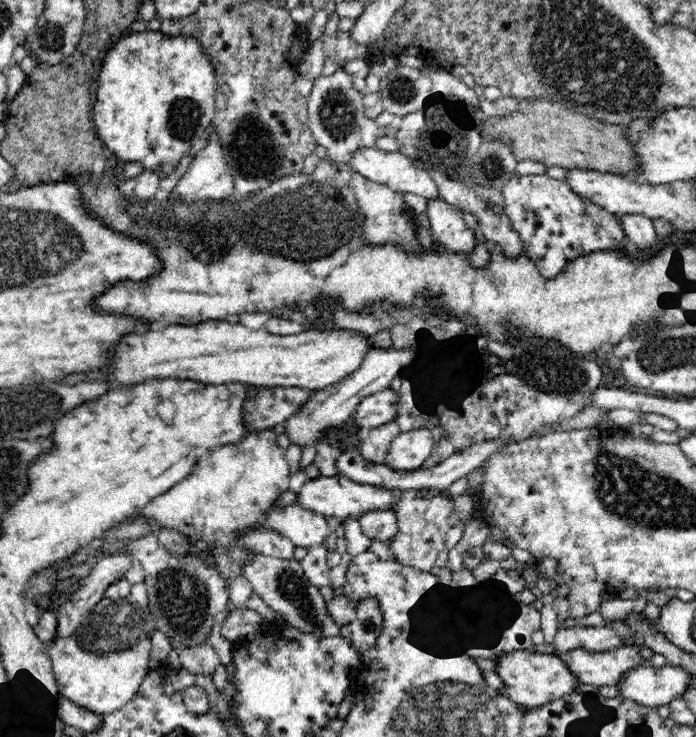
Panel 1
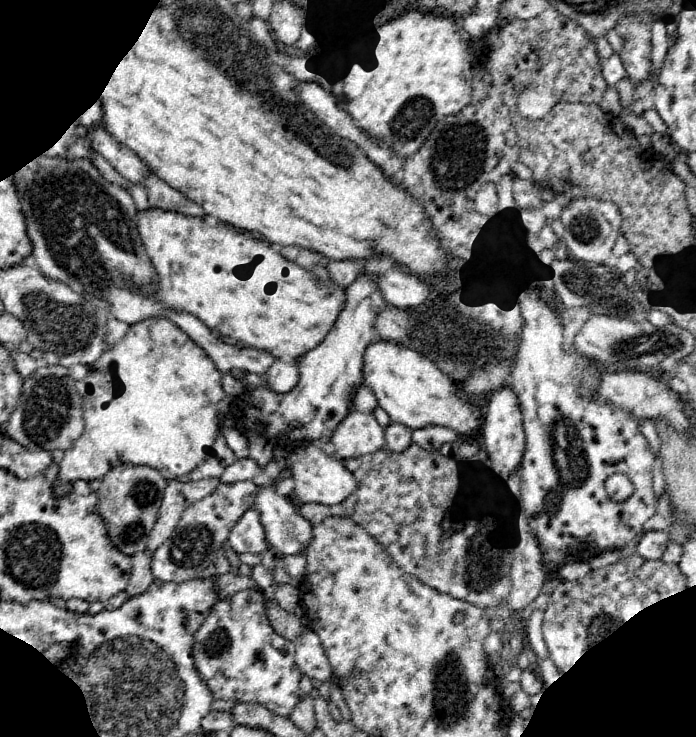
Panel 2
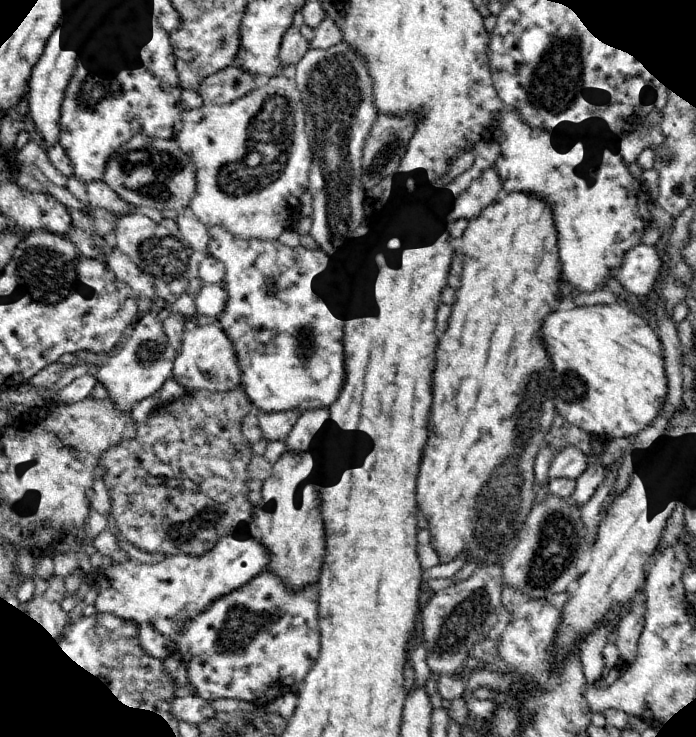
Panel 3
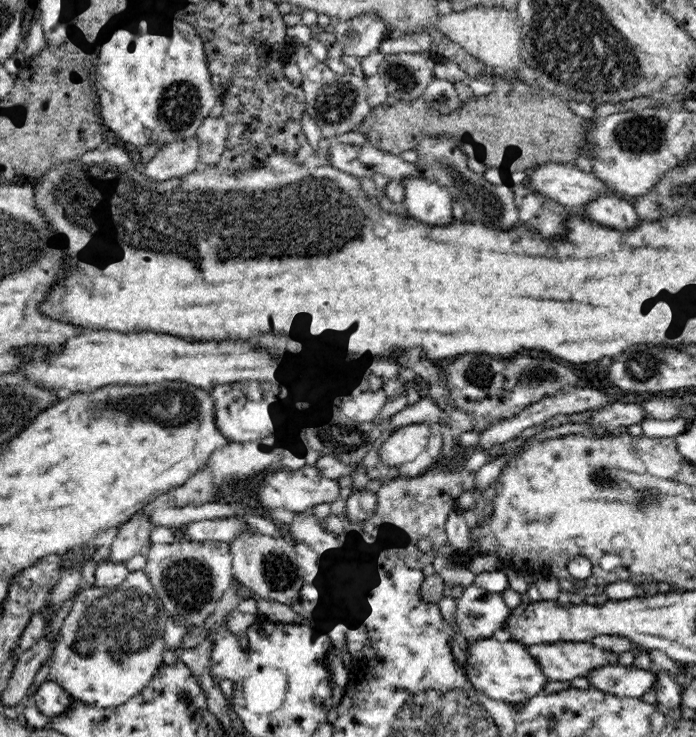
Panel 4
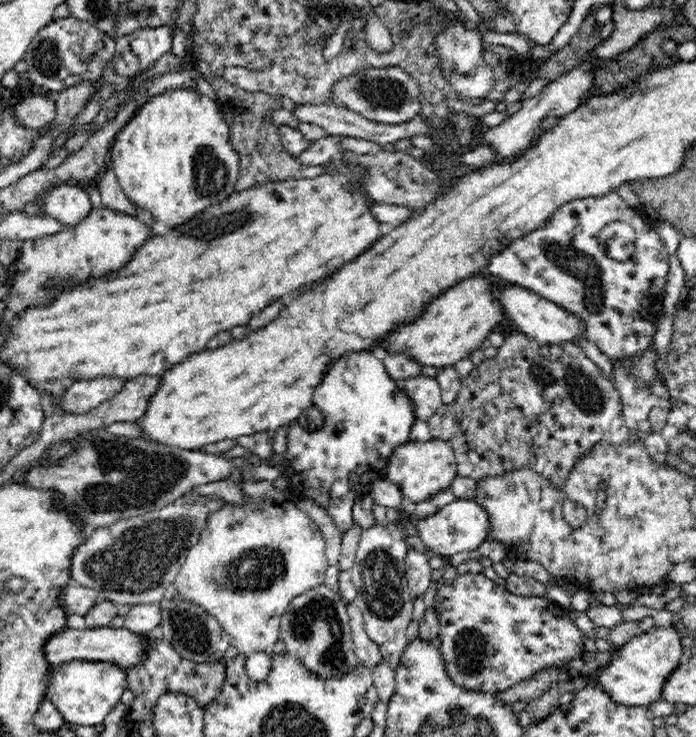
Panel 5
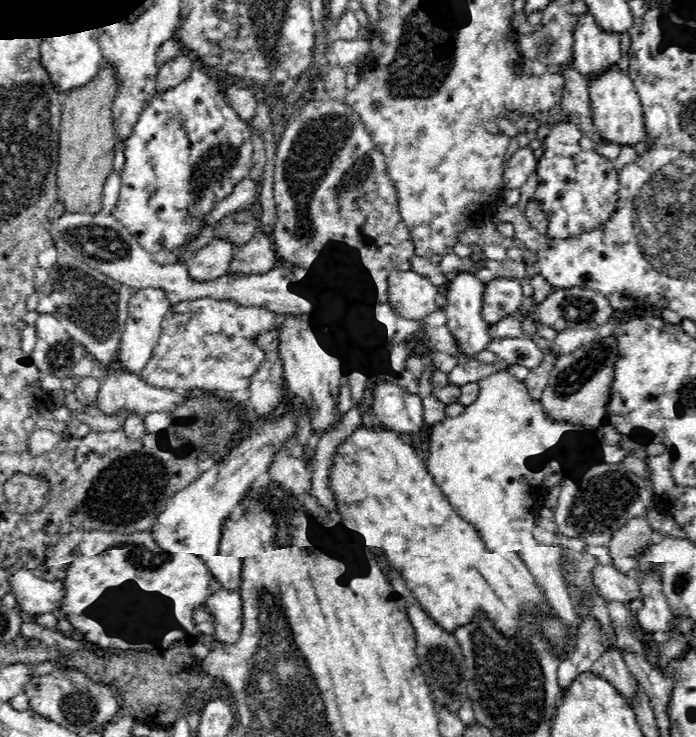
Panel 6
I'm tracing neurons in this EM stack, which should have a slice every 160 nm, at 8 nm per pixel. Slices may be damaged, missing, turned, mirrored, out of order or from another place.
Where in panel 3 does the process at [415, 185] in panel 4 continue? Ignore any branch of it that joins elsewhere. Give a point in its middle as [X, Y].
[160, 600]

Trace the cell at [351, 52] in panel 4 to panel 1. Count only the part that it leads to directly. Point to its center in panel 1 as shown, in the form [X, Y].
[375, 19]

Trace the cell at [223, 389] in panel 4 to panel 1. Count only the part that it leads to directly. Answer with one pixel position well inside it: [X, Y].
[265, 407]

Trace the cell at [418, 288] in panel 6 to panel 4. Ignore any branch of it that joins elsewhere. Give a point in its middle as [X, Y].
[406, 444]

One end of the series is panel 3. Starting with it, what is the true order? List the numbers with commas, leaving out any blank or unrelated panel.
3, 5, 2, 6, 1, 4

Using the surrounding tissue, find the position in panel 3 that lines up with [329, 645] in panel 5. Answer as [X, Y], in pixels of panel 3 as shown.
[150, 175]

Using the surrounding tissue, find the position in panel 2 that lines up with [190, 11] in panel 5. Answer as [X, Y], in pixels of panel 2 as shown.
[518, 16]

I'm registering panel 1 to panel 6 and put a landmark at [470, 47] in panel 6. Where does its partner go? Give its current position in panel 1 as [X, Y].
[649, 544]

